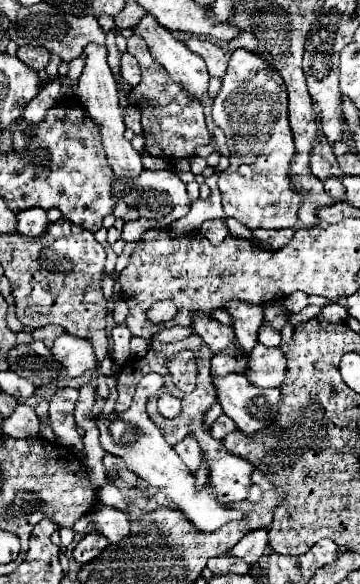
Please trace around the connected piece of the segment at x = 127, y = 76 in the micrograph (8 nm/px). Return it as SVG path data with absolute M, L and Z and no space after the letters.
M130 53L120 55L120 71L122 71L122 79L128 85L140 83L140 67L138 67L138 63L134 61L134 57Z

